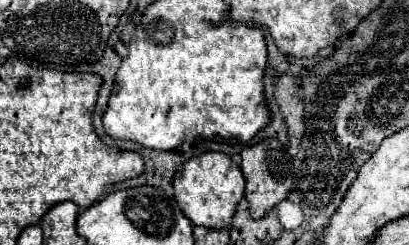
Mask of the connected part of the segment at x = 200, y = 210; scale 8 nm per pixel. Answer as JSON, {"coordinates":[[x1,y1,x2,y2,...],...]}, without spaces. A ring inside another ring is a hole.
{"coordinates":[[206,151,190,159,174,177,174,199,182,213,194,223,208,229,224,229,230,225,236,205,244,195,244,175,240,167,224,153]]}

